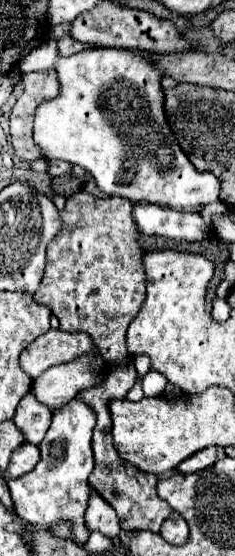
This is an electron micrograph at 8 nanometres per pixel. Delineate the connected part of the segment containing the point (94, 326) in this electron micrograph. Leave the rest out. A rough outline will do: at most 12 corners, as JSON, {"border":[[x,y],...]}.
{"border":[[66,197],[34,301],[108,365],[146,297],[124,197]]}

